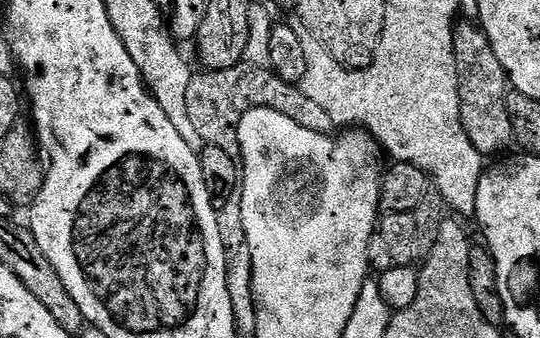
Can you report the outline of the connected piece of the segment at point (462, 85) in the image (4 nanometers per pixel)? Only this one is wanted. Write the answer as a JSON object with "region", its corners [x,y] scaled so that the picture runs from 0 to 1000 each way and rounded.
{"region":[[[854,62],[844,71],[841,86],[841,175],[843,175],[843,204],[848,210],[848,269],[850,269],[850,299],[854,302],[854,370],[861,385],[865,408],[872,417],[872,429],[880,435],[885,456],[893,464],[904,464],[904,459],[920,459],[926,447],[935,447],[941,441],[948,423],[954,423],[954,402],[950,393],[950,373],[946,370],[946,352],[943,346],[944,308],[939,302],[939,281],[935,293],[935,257],[939,269],[939,237],[935,228],[935,210],[924,192],[924,169],[917,169],[917,157],[909,145],[909,133],[902,121],[896,92],[891,89],[889,77],[876,62]]]}

